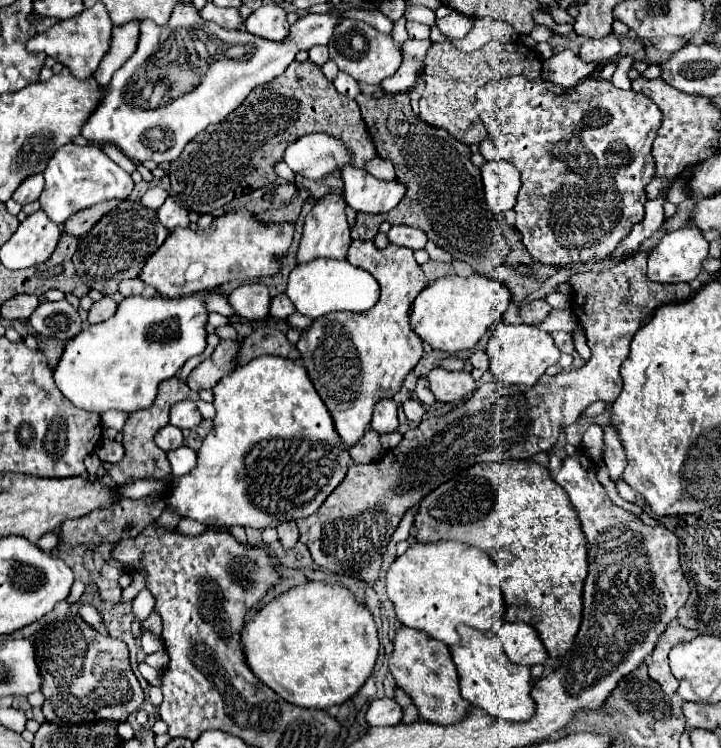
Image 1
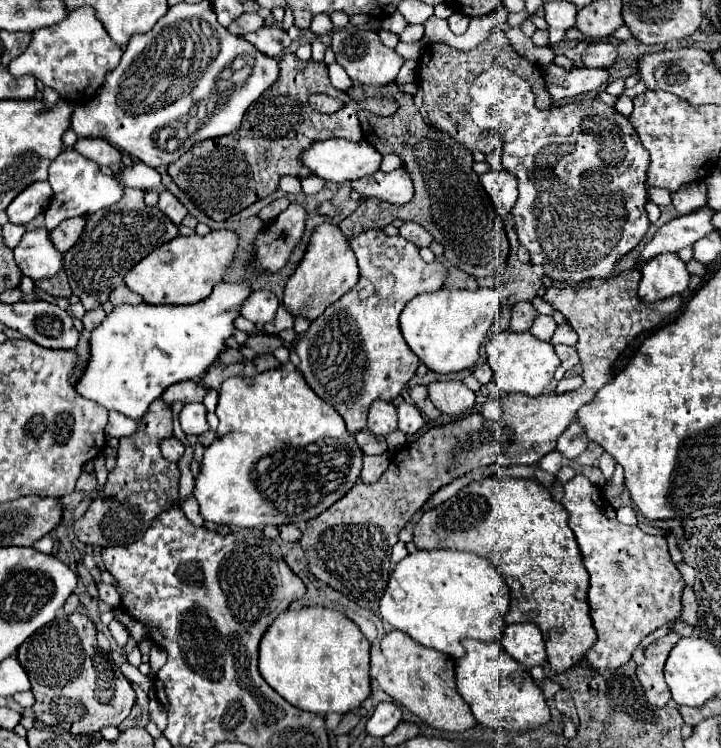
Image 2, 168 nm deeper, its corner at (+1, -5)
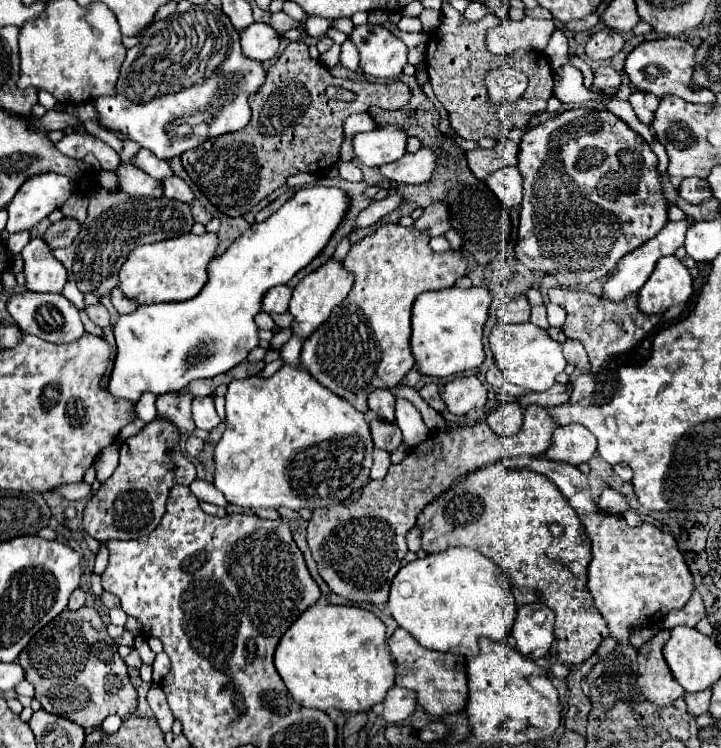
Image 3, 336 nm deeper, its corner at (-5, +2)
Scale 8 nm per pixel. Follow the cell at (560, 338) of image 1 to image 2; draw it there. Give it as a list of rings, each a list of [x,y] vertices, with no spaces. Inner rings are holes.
[[[557,344],[555,346],[555,352],[557,356],[561,358],[561,366],[565,370],[575,370],[577,364],[579,364],[579,354],[577,354],[577,348],[575,346],[563,346],[563,344]]]

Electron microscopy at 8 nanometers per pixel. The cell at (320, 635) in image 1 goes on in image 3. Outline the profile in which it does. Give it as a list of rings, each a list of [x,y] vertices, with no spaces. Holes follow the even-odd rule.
[[[311,605],[281,637],[275,649],[275,667],[295,701],[299,701],[303,707],[321,711],[327,711],[329,707],[349,713],[369,711],[375,703],[385,699],[385,691],[395,681],[395,667],[391,665],[391,657],[387,653],[385,625],[379,617],[361,607]]]

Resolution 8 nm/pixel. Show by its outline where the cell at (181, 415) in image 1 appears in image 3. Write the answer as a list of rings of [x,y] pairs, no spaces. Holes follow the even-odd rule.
[[[195,397],[193,399],[193,421],[199,429],[211,431],[221,423],[221,419],[215,413],[213,397]]]

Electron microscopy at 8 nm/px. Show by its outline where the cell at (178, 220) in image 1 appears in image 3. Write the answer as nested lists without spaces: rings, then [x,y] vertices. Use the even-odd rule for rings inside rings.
[[[167,177],[161,183],[163,183],[165,197],[169,197],[169,199],[175,199],[175,201],[181,201],[181,203],[191,203],[195,199],[189,185],[179,177]]]

